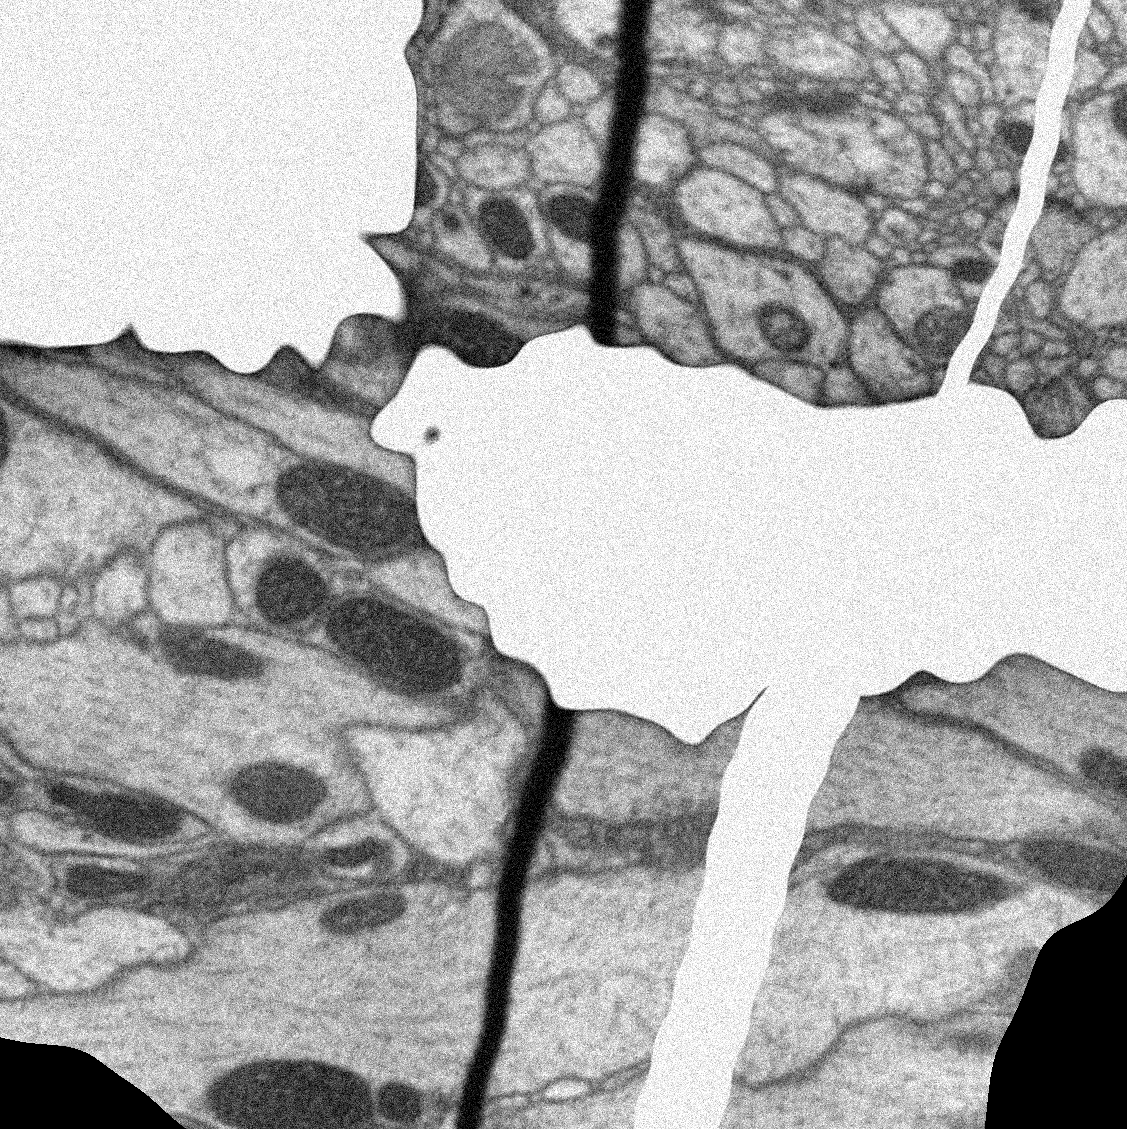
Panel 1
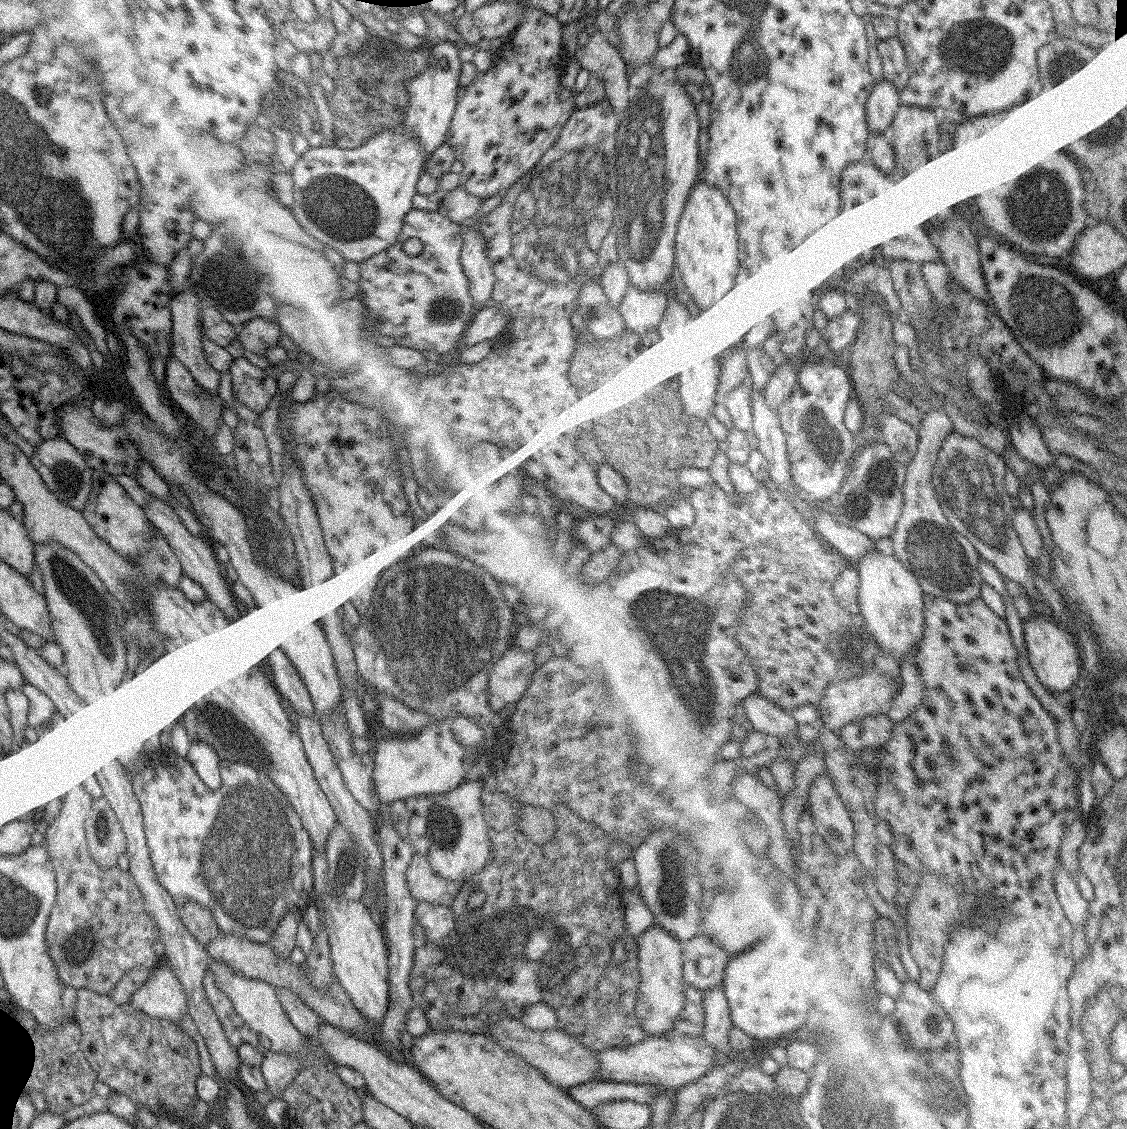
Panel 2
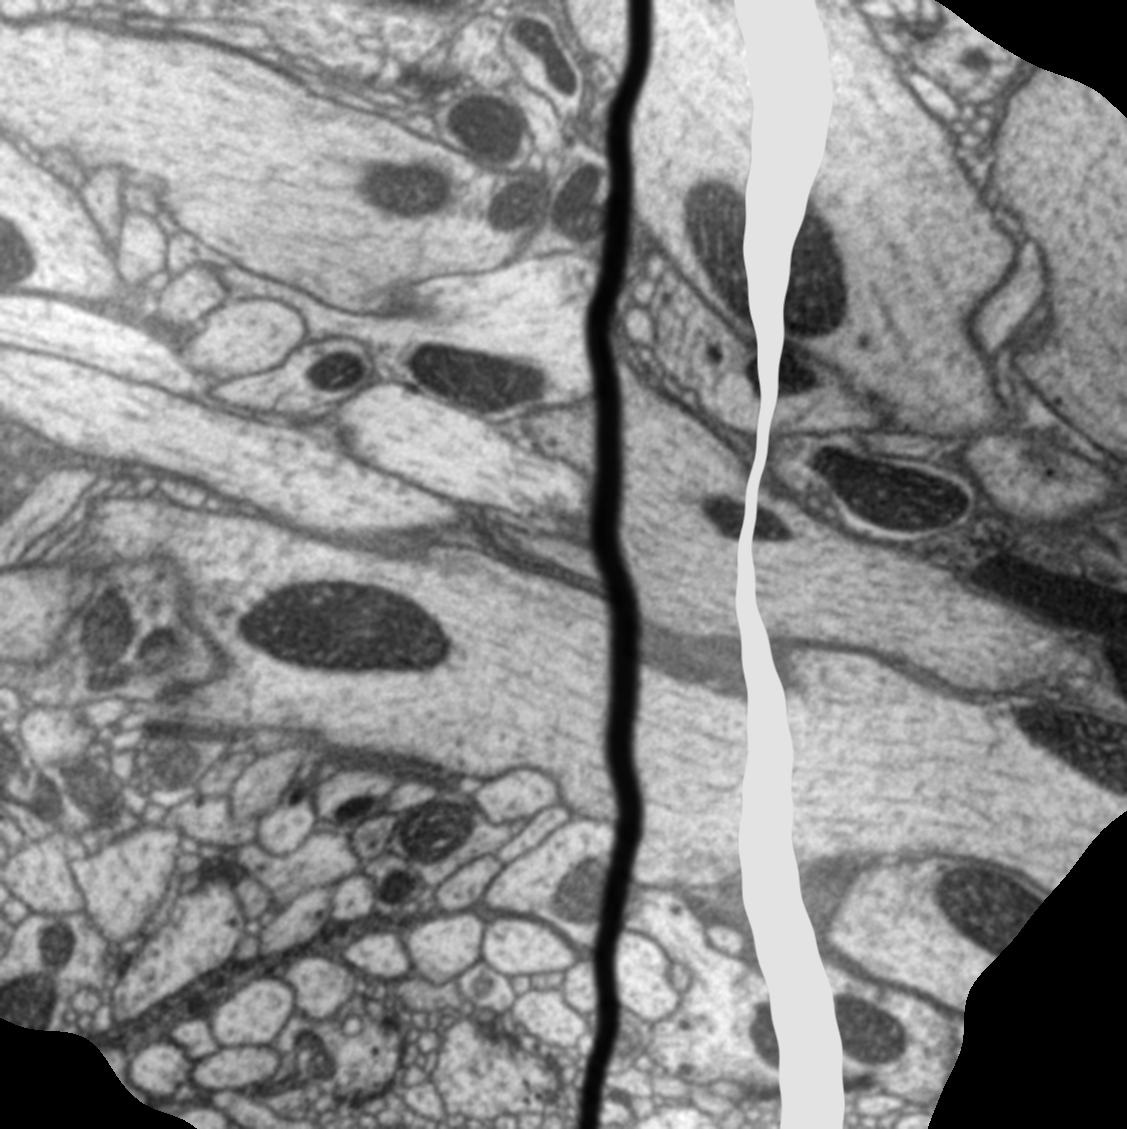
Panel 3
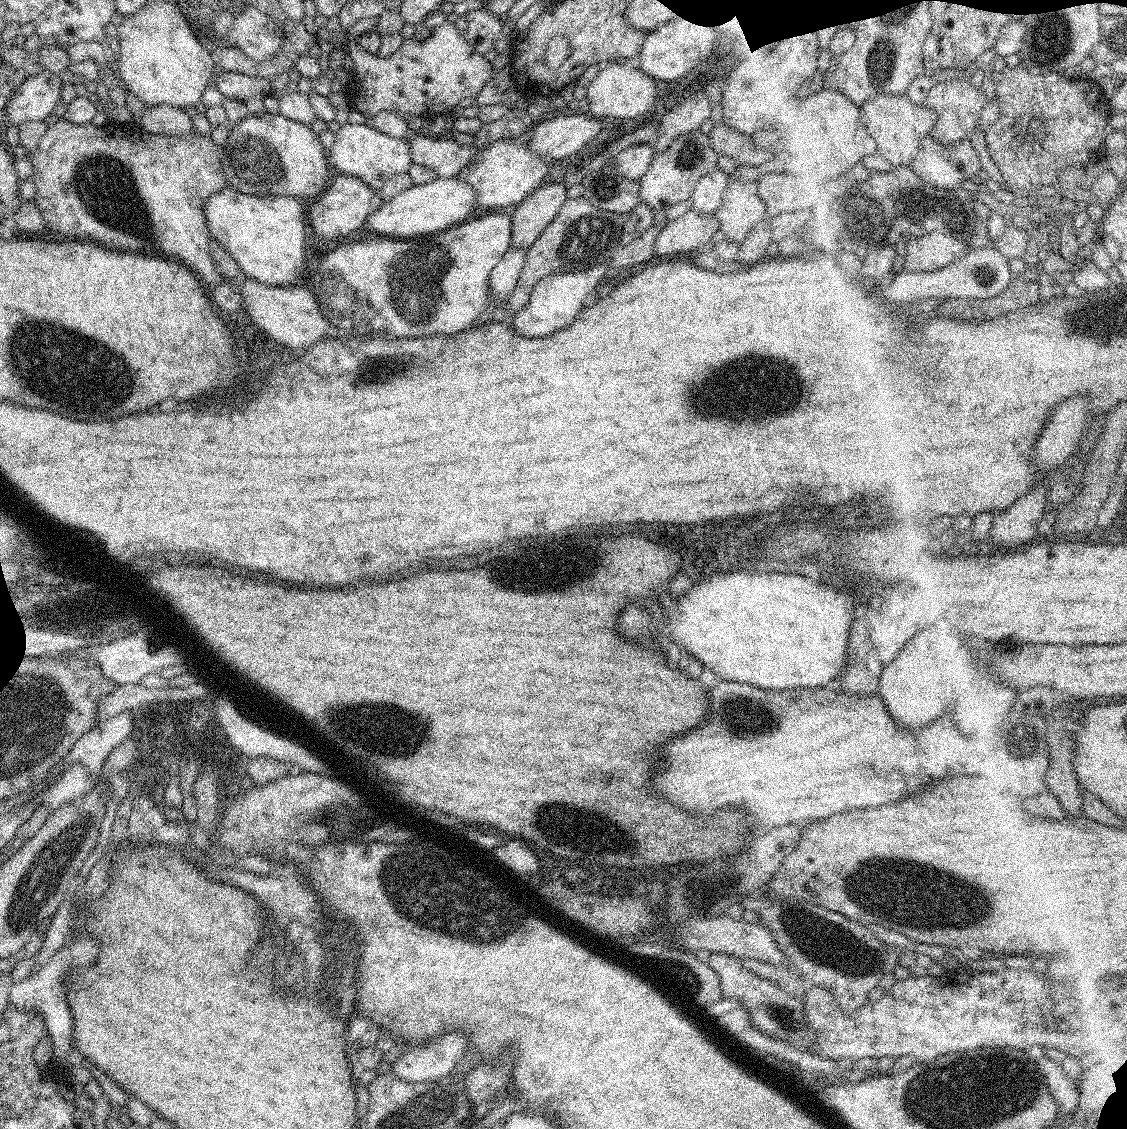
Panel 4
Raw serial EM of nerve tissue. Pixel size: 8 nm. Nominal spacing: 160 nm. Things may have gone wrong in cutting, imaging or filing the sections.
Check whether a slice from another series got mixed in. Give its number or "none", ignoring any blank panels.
2

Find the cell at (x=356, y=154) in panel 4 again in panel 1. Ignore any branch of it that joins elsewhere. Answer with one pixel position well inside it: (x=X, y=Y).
(x=825, y=208)

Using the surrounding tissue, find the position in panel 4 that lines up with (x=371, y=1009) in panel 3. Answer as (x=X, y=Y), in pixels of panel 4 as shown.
(x=567, y=89)

